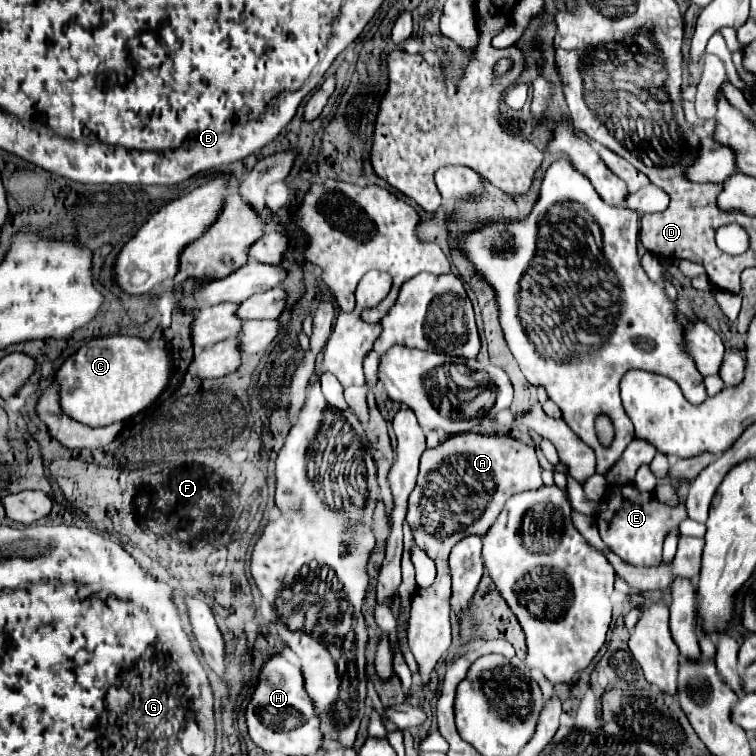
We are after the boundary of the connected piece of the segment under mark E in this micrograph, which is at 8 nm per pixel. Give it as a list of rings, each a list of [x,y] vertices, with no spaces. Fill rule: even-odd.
[[[626,484],[622,488],[610,488],[606,500],[602,500],[602,510],[596,518],[600,538],[632,566],[656,566],[662,560],[662,542],[670,528],[676,528],[680,520],[684,520],[684,486],[680,490],[680,506],[668,508],[660,504],[652,492],[638,492],[634,484]]]

